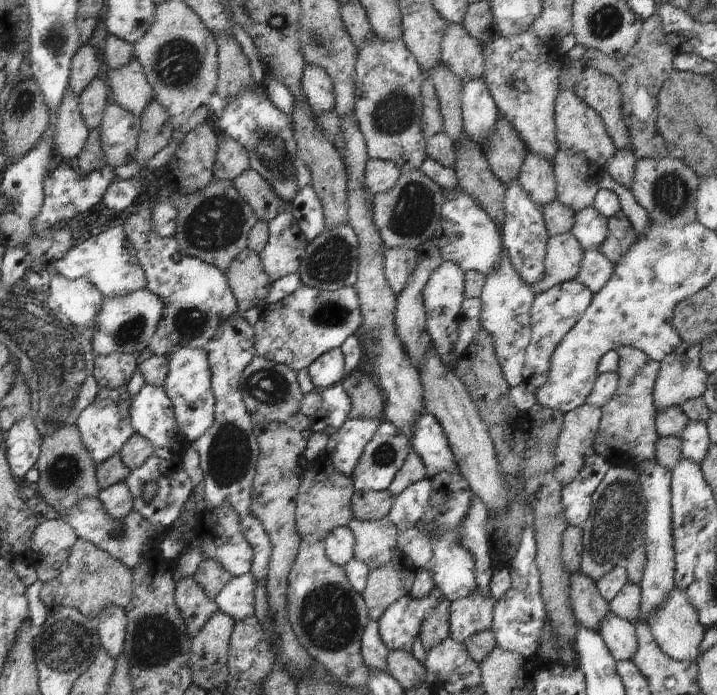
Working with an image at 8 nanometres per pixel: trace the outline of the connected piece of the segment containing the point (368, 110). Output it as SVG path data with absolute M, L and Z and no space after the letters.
M372 35L372 38L357 51L353 114L357 119L358 128L362 131L368 156L370 159L393 162L402 173L420 168L427 157L426 136L420 128L423 107L421 84L424 78L416 57L406 48L402 39L383 41L380 37Z

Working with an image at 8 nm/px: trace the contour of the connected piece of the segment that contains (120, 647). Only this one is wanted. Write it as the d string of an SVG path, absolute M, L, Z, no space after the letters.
M110 605L98 613L100 646L113 658L119 657L124 650L125 628L127 616L125 609Z

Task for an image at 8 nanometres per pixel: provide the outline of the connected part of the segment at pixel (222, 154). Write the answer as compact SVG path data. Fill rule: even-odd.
M227 137L216 151L214 174L216 179L233 181L249 169L249 154L239 142Z

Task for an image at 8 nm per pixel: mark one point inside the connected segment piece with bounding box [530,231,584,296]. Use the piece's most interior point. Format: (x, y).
(564, 254)

